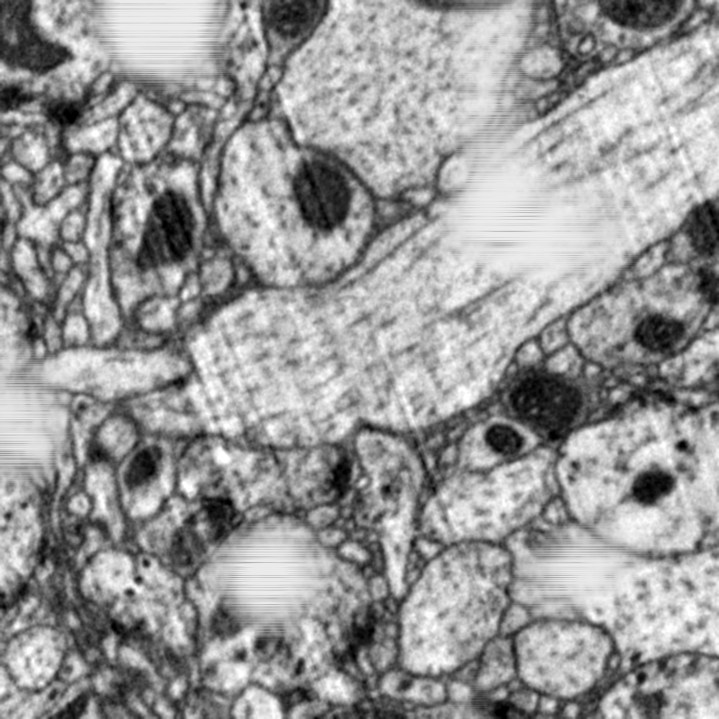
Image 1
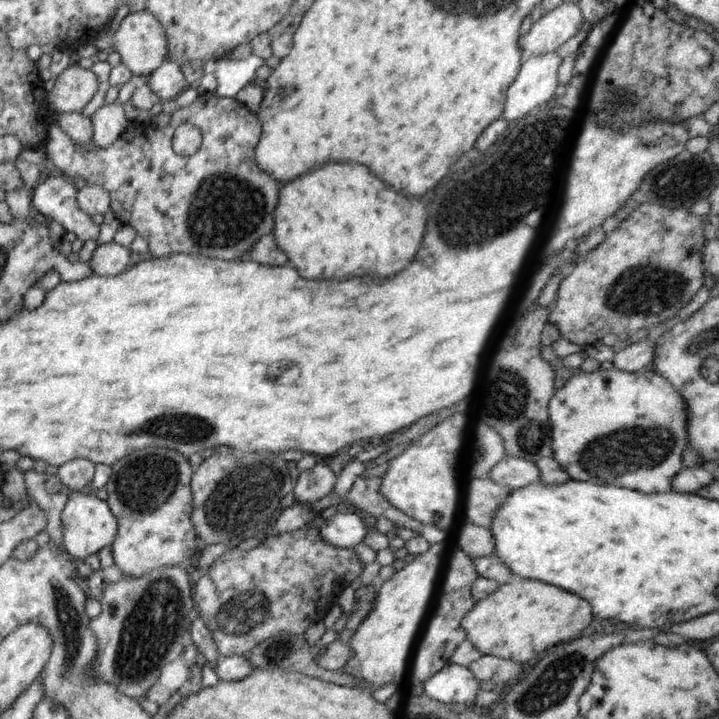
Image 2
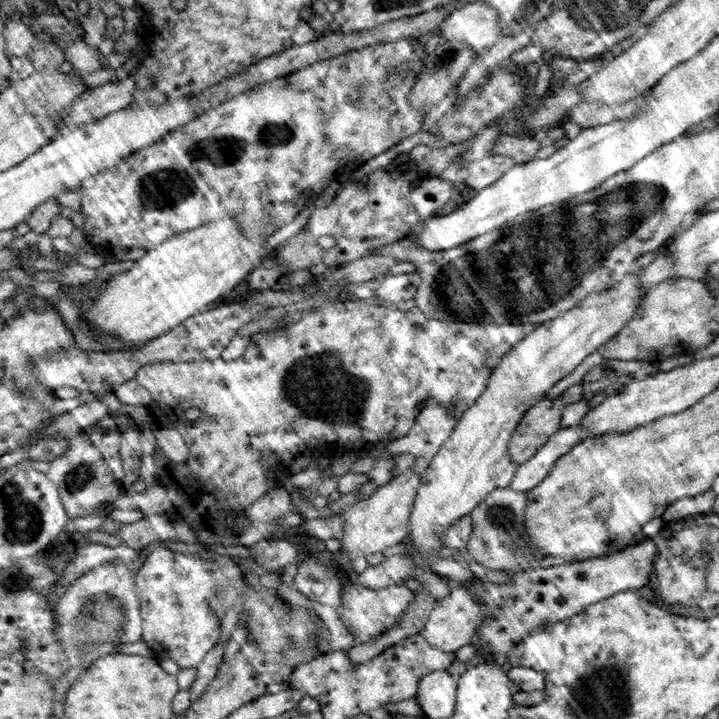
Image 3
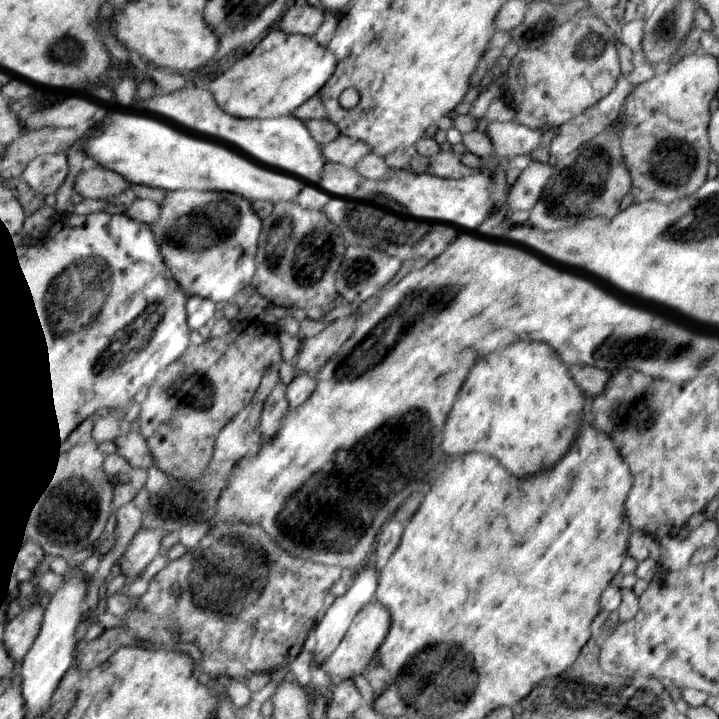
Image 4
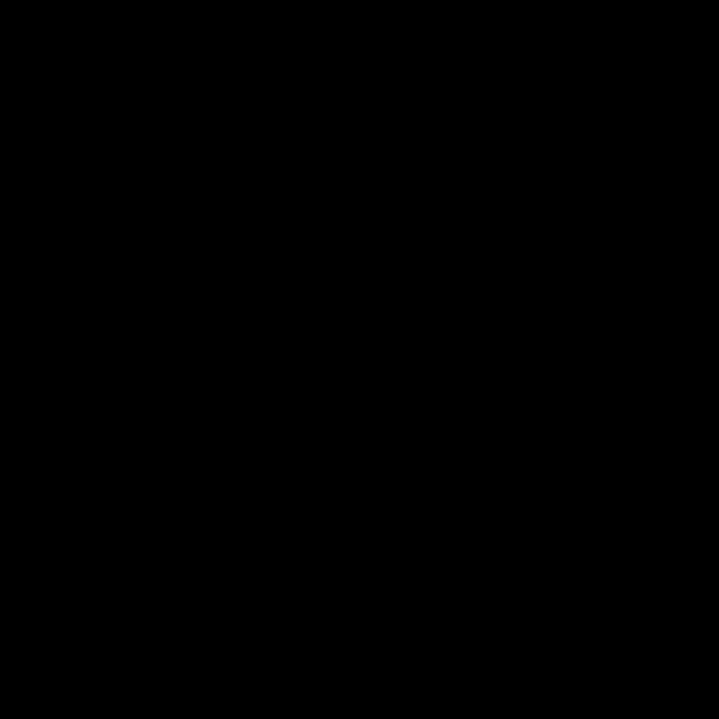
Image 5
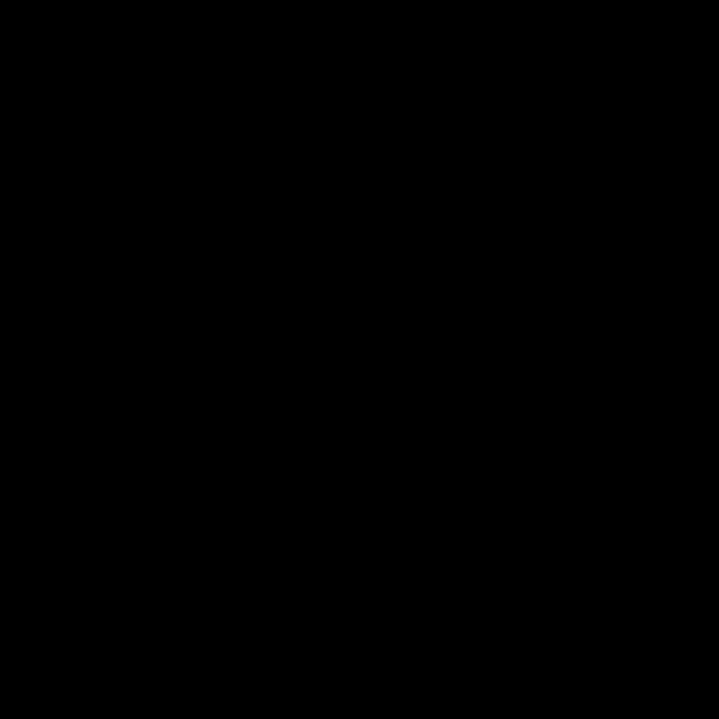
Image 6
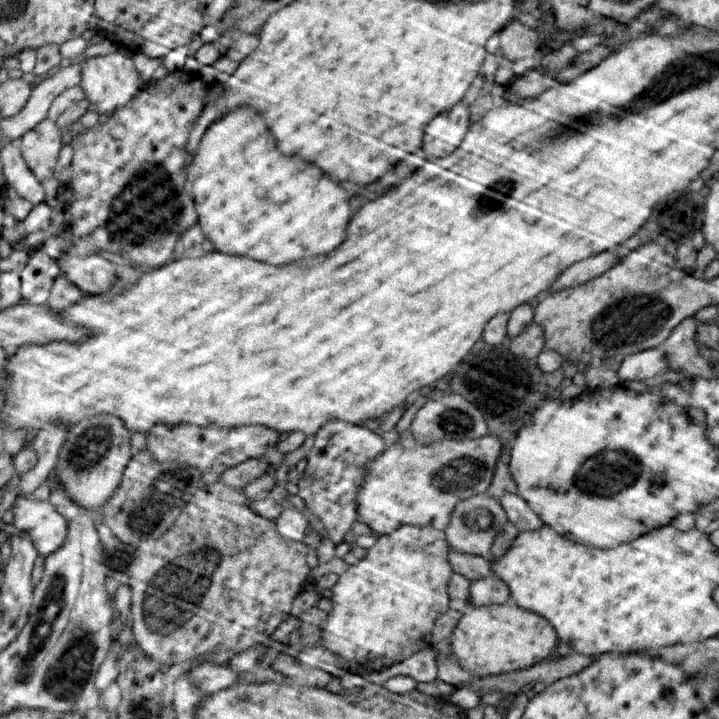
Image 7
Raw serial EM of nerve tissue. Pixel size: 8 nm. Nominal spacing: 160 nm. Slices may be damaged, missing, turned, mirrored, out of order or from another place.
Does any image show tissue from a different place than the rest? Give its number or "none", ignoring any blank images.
3

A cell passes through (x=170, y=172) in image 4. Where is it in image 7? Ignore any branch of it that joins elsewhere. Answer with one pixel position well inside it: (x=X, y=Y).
(x=658, y=592)

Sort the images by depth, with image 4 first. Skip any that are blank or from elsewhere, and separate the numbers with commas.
4, 2, 7, 1

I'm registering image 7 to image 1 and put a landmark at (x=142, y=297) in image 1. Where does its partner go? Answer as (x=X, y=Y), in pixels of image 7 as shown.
(x=110, y=261)

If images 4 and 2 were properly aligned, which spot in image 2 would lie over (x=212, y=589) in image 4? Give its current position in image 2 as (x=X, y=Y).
(x=640, y=90)

